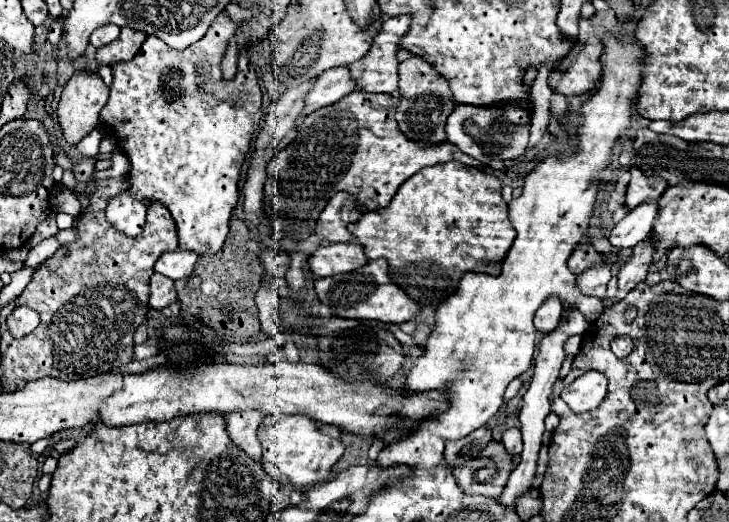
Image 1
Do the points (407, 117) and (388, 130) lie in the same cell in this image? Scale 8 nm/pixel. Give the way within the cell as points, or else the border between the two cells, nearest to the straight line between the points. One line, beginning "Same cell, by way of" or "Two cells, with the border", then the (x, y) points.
Two cells, with the border (398, 90), (401, 93), (401, 99), (395, 118), (401, 132), (414, 141), (421, 141), (423, 144), (428, 145), (438, 145), (446, 139)

